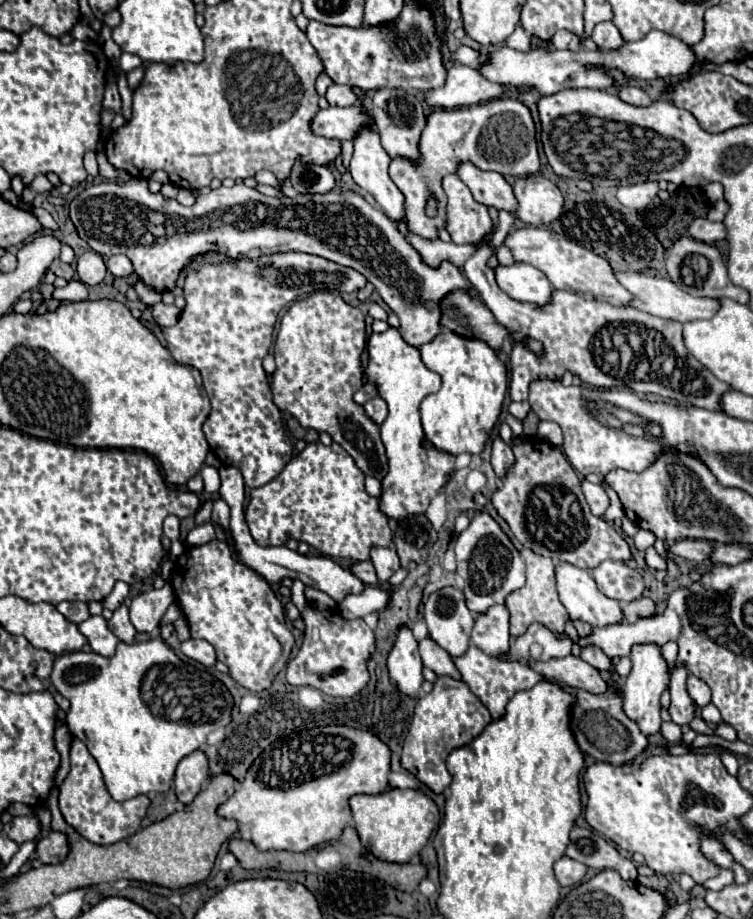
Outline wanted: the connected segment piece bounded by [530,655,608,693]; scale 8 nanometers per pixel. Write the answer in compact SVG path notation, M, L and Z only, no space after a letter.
M574 655L530 663L530 667L546 679L556 679L570 687L584 689L588 693L604 693L604 689L608 689L608 683L602 679L600 671Z

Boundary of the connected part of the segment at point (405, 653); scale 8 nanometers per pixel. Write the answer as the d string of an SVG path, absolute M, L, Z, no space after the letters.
M400 625L396 633L396 641L388 655L388 671L390 679L398 685L398 689L410 697L418 697L422 677L422 661L418 655L418 641L414 639L408 625Z

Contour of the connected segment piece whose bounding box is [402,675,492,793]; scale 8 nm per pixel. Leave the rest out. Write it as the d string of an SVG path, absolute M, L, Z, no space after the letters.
M448 675L438 677L434 681L434 689L430 693L420 695L410 731L404 739L402 765L414 773L422 783L426 783L434 793L442 793L452 777L446 771L446 757L454 747L470 743L488 723L492 721L490 711L484 703L468 689L468 685L460 679L452 679Z

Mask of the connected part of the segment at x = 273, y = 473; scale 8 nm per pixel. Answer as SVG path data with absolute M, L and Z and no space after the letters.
M294 251L258 261L204 265L186 277L186 309L174 327L162 331L172 357L200 371L212 403L212 413L204 421L204 435L220 461L242 471L246 487L274 481L292 457L292 441L284 431L280 409L272 401L270 383L262 369L278 311L314 291L352 293L364 289L366 283L366 277L350 267Z

